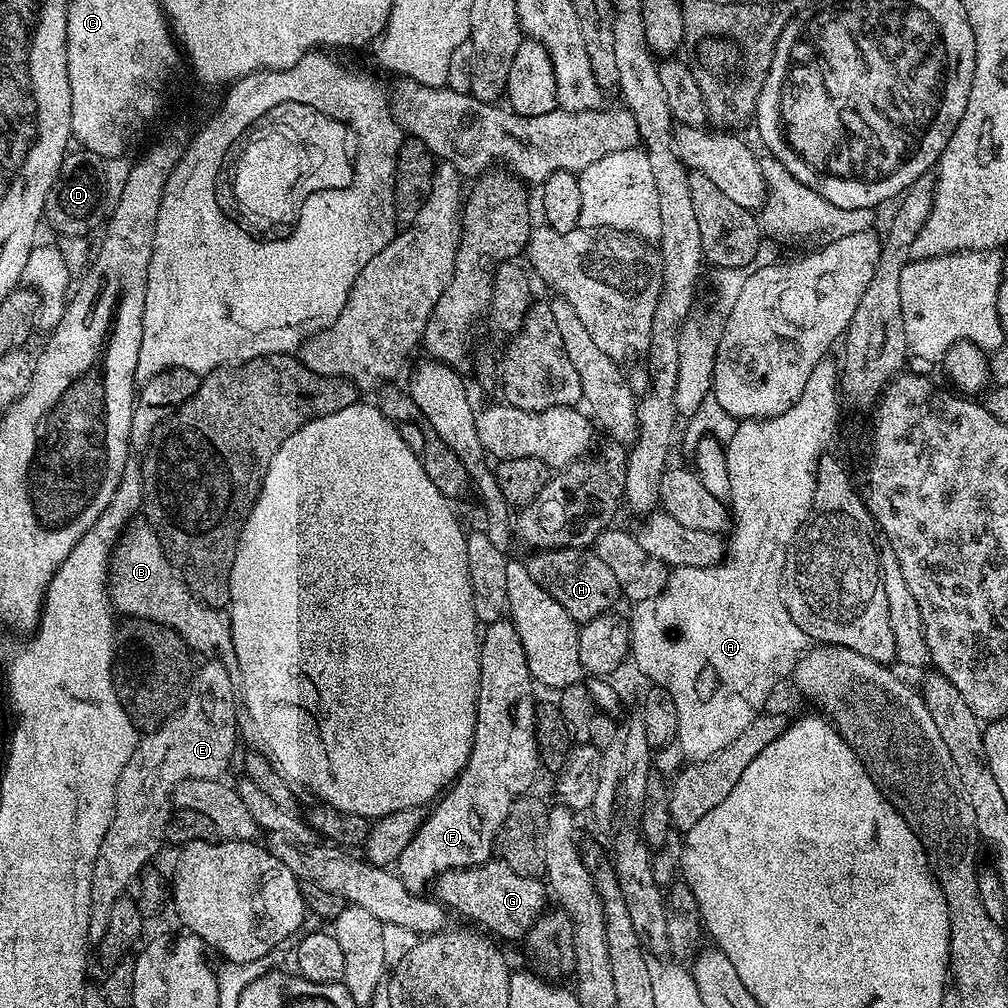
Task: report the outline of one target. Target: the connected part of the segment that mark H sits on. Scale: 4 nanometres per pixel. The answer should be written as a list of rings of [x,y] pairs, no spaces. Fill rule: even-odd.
[[[550,548],[533,551],[529,556],[532,557],[527,557],[526,563],[534,581],[540,583],[580,626],[604,613],[611,613],[612,603],[621,599],[618,578],[614,578],[610,566],[606,566],[594,550]]]

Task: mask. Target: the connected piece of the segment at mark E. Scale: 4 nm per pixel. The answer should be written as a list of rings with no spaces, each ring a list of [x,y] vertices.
[[[208,662],[193,671],[188,681],[191,697],[183,713],[176,715],[163,731],[157,732],[151,739],[144,741],[128,767],[124,769],[123,779],[120,780],[118,803],[116,805],[116,821],[112,824],[108,837],[102,838],[102,846],[98,846],[98,858],[94,858],[92,877],[90,878],[90,926],[88,927],[89,945],[99,945],[102,934],[106,934],[106,921],[110,919],[110,906],[118,902],[133,887],[134,878],[139,877],[136,868],[143,864],[144,859],[156,849],[160,839],[160,829],[164,825],[165,808],[169,792],[175,792],[179,780],[206,778],[214,780],[223,777],[232,755],[236,752],[236,712],[232,709],[232,694],[236,686],[225,666],[218,662]]]

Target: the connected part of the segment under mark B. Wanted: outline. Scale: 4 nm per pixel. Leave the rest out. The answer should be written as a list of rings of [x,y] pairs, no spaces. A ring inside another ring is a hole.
[[[136,518],[131,521],[130,527],[120,538],[120,543],[112,551],[110,561],[110,575],[108,577],[108,590],[110,599],[117,613],[125,612],[123,615],[137,620],[153,620],[156,624],[165,624],[172,628],[188,645],[193,653],[196,652],[221,652],[228,658],[232,656],[232,622],[221,609],[210,608],[201,604],[192,595],[187,586],[180,581],[176,571],[170,566],[166,554],[162,550],[162,542],[158,534],[152,529],[147,519]]]

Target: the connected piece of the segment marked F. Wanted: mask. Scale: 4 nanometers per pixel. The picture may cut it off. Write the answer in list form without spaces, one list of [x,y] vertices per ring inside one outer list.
[[[505,618],[487,625],[480,638],[480,685],[470,758],[396,860],[394,871],[406,890],[423,893],[428,883],[429,887],[446,872],[493,859],[496,833],[510,806],[519,799],[516,792],[532,780],[532,764],[536,764],[536,751],[532,752],[532,700],[528,700],[533,688],[526,653],[512,621]]]

